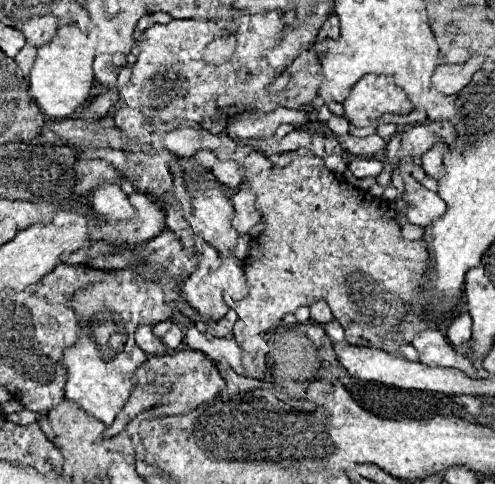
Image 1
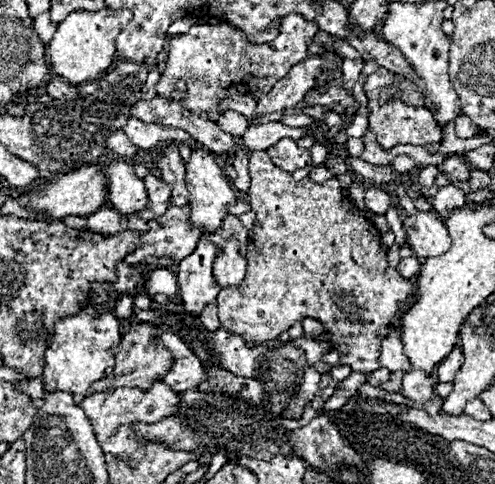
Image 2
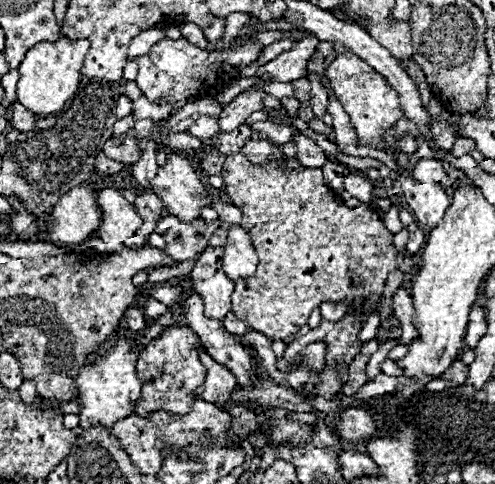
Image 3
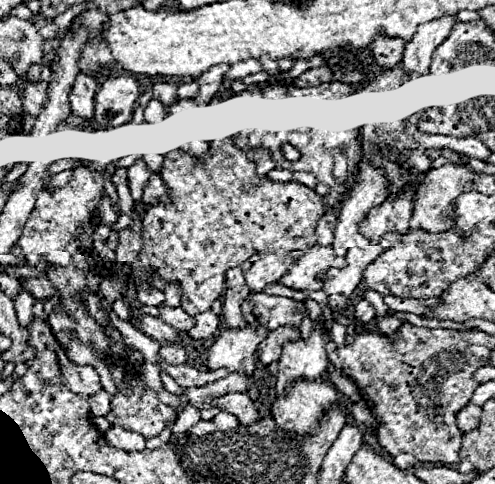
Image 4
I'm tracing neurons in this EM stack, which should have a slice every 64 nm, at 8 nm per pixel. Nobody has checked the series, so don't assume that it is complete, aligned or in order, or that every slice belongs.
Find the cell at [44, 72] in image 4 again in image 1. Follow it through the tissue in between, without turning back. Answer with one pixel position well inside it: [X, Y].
[444, 130]

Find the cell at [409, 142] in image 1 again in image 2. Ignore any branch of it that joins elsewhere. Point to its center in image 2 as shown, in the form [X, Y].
[458, 167]

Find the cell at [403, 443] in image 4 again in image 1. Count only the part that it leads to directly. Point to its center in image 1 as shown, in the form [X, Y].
[20, 337]

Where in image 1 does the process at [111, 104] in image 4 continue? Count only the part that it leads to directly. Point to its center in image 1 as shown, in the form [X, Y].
[423, 208]

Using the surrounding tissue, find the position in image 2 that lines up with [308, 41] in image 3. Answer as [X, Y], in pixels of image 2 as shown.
[346, 52]

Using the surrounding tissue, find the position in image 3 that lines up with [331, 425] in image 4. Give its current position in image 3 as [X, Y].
[54, 224]

